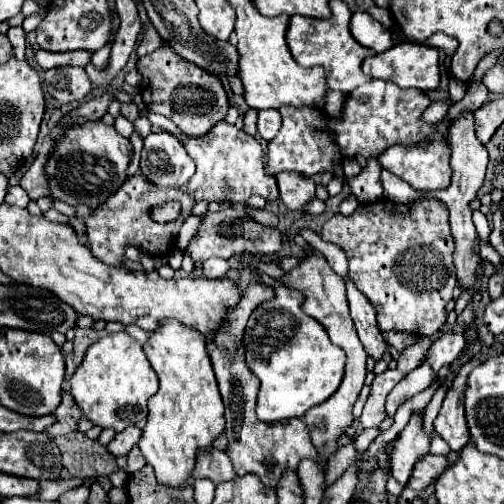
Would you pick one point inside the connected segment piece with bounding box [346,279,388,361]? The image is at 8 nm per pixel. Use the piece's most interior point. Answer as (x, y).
(363, 314)

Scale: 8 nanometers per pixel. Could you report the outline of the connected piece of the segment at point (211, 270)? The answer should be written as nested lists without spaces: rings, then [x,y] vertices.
[[[218,257],[208,259],[208,261],[202,263],[202,273],[204,273],[206,279],[222,279],[222,277],[226,277],[228,269],[230,269],[228,261],[218,259]]]

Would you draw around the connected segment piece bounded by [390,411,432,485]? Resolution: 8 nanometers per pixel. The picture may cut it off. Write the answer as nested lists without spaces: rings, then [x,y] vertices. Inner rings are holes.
[[[414,411],[408,425],[398,433],[392,447],[392,475],[404,485],[418,459],[422,459],[430,449],[430,435],[424,431],[424,415]]]

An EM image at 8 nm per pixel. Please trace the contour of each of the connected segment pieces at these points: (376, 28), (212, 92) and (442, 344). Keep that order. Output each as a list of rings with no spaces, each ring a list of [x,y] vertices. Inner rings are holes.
[[[356,11],[352,15],[352,21],[350,21],[350,31],[354,35],[354,39],[368,47],[368,49],[374,49],[376,53],[384,53],[386,49],[390,49],[394,45],[392,41],[392,33],[382,27],[382,23],[378,23],[370,13],[366,11]]]
[[[162,45],[154,53],[148,53],[138,59],[138,71],[142,75],[140,91],[146,103],[146,109],[160,113],[174,121],[178,129],[190,137],[206,135],[220,119],[228,113],[228,95],[218,77],[206,73],[194,63],[182,59],[172,51],[172,47]]]
[[[448,333],[442,335],[428,353],[428,363],[432,365],[432,369],[438,373],[438,369],[442,365],[450,365],[462,351],[464,351],[466,343],[464,343],[464,333]]]

